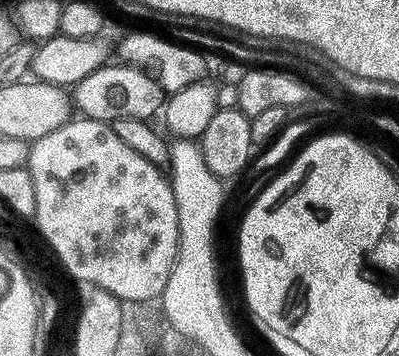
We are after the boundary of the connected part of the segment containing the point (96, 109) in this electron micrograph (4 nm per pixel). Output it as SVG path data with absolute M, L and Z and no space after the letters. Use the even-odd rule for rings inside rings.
M107 62L87 74L71 89L70 96L74 108L81 117L90 120L111 122L116 119L138 119L151 121L156 111L161 111L165 103L165 93L148 72L123 62ZM80 111L80 112L78 112Z

